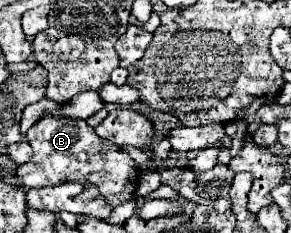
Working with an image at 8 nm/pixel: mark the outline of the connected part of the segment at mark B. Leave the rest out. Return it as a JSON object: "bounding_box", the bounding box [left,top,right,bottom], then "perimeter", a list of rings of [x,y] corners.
{"bounding_box":[16,114,140,206],"perimeter":[[[44,114],[26,136],[34,148],[34,156],[28,164],[18,166],[16,174],[24,186],[42,188],[68,180],[90,180],[98,186],[100,194],[106,196],[112,206],[118,206],[132,198],[132,192],[140,178],[138,164],[126,152],[120,152],[114,144],[106,144],[104,138],[100,138],[84,120],[68,120],[56,114]]]}

